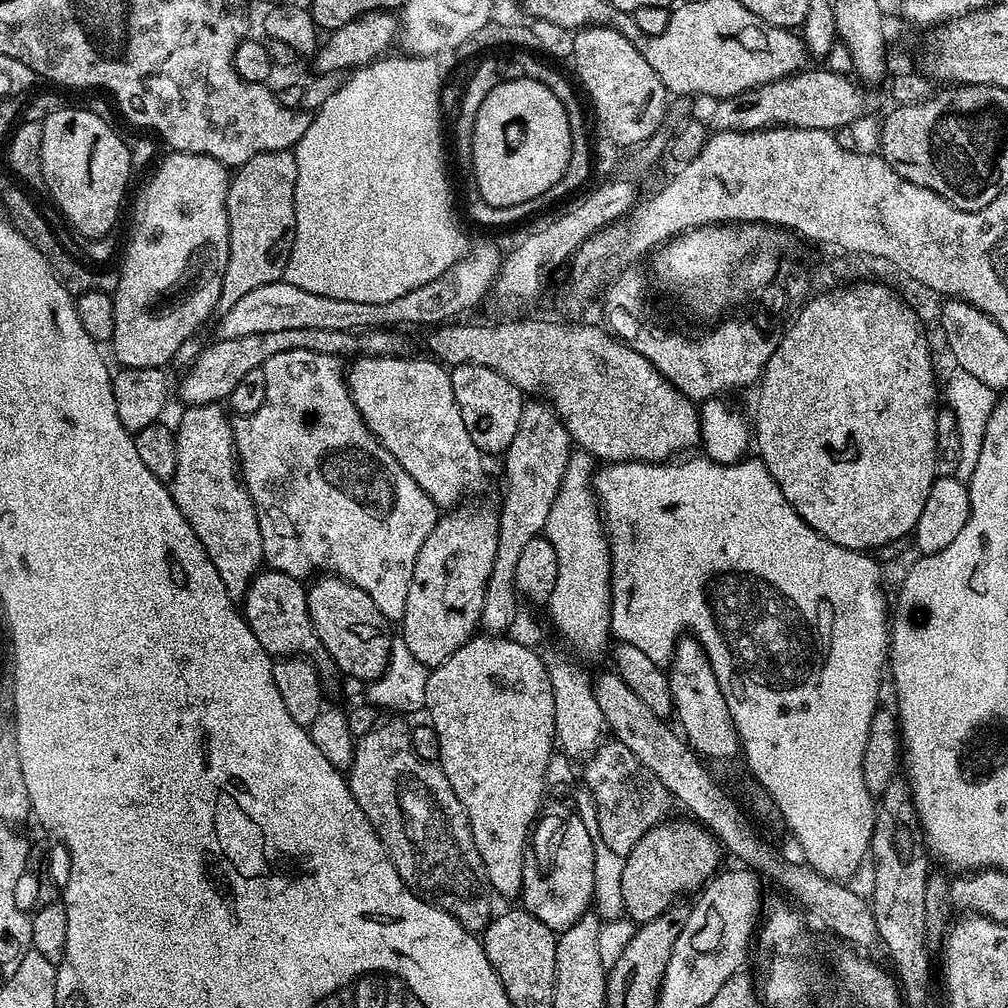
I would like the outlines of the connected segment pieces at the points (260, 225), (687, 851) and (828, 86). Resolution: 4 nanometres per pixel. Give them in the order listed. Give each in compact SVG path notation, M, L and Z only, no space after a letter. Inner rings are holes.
M259 152L250 162L235 169L228 181L226 212L230 226L230 254L226 274L222 276L222 294L218 305L221 313L230 310L238 298L250 294L257 286L281 279L288 265L288 255L296 233L295 155L287 152Z
M665 819L654 825L650 831L630 850L630 854L624 857L625 868L622 870L622 902L627 919L637 925L650 922L650 918L658 918L673 904L677 903L687 892L695 893L703 889L704 885L721 871L720 856L722 857L722 845L703 824L695 819L672 820Z
M819 66L813 72L808 71L784 76L769 84L760 84L737 96L717 99L711 127L718 132L759 132L773 126L832 132L855 125L856 119L864 112L864 92L859 88L861 85L851 75L832 73L824 66Z

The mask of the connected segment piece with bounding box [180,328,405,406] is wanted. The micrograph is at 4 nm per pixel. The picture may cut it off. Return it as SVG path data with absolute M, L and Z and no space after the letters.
M374 328L371 330L356 332L343 332L342 330L270 330L266 334L246 334L246 338L237 340L216 340L212 345L205 347L200 356L192 364L192 367L183 373L184 381L180 384L180 396L185 405L193 404L220 404L227 401L229 394L250 374L250 370L264 368L274 358L274 354L286 354L286 350L310 350L314 354L326 354L337 358L362 356L398 356L405 351L404 340L399 336L399 331Z

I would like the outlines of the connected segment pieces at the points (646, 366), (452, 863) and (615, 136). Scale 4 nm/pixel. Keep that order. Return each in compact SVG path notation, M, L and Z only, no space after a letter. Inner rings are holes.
M510 320L506 324L498 324L494 328L491 328L488 324L460 323L464 322L449 322L433 327L429 331L432 333L428 336L428 348L433 353L429 353L445 366L455 366L458 364L486 366L490 370L502 374L502 378L506 378L506 382L510 382L515 388L519 388L521 393L529 394L528 392L534 392L530 394L539 394L541 397L544 397L547 401L550 401L552 408L560 416L561 422L563 422L571 436L571 443L577 449L583 450L597 461L627 462L629 460L640 460L644 464L658 464L671 461L677 454L687 453L684 452L687 448L692 448L695 444L697 447L701 443L700 414L697 405L685 398L647 358L642 354L638 354L638 350L634 350L631 343L617 338L607 327L601 326L599 328L596 324L555 324L552 320Z
M403 719L388 720L385 724L380 724L377 728L372 728L363 737L362 735L356 742L356 753L352 759L352 767L347 769L346 783L350 786L350 794L352 800L358 802L358 806L362 810L362 814L366 814L368 824L374 826L376 831L376 839L382 842L384 854L390 858L392 870L397 872L402 882L406 882L408 887L418 896L423 896L425 901L430 904L435 904L440 911L450 914L462 927L473 934L483 933L487 928L489 920L494 915L492 909L492 900L494 901L493 893L490 891L488 875L486 874L486 866L482 862L482 854L478 854L478 846L474 846L474 834L472 827L468 821L466 810L462 806L462 802L458 802L458 794L454 794L454 790L450 786L450 782L446 778L444 771L440 769L439 763L431 760L423 760L418 758L418 754L414 754L412 749L412 728L409 725L404 725Z
M585 27L575 33L576 41L571 59L576 60L576 72L596 107L596 116L600 119L603 135L613 139L616 145L634 144L640 146L661 131L664 111L668 108L670 93L664 88L662 79L650 68L634 46L618 30L609 27Z

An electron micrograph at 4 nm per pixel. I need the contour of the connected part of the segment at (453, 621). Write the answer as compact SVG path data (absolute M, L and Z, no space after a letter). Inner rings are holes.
M468 507L445 511L437 519L434 530L422 542L422 550L418 550L410 594L406 594L402 637L410 653L429 670L446 662L450 654L477 635L487 580L498 554L497 513Z

